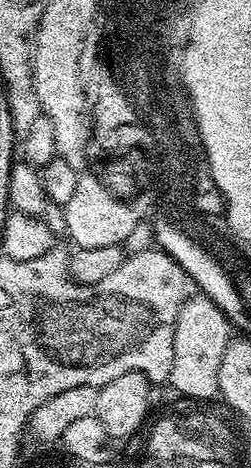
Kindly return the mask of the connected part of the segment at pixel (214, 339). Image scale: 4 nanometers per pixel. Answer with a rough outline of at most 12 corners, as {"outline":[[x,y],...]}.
{"outline":[[187,296],[172,335],[169,388],[218,393],[232,339],[224,312]]}

